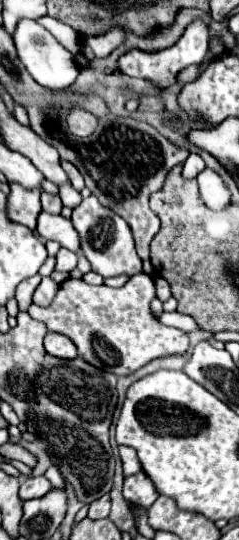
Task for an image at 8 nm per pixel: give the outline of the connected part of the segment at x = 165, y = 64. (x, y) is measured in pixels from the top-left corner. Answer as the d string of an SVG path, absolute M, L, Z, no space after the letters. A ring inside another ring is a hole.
M195 19L183 33L183 37L169 49L159 51L159 53L143 53L143 51L129 51L127 55L123 55L119 59L119 69L121 73L129 75L129 77L141 77L147 79L159 87L169 87L175 83L177 75L189 67L189 65L199 65L203 63L203 57L207 53L207 39L209 39L209 29L203 25L201 19Z

